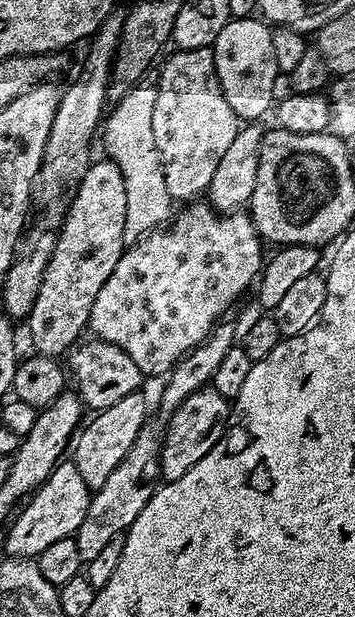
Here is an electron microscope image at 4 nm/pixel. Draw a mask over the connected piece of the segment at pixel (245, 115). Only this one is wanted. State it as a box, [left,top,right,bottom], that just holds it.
[212,18,280,122]

